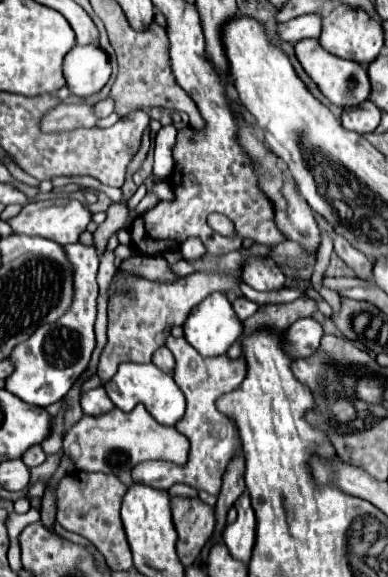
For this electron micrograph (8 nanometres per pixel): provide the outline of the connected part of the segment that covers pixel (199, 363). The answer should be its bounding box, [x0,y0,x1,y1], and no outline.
[131,337,245,495]

